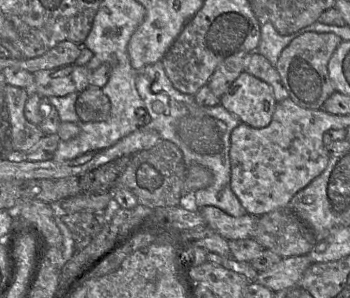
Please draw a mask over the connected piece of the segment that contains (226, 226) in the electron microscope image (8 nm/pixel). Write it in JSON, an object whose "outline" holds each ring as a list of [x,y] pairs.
{"outline":[[[205,206],[199,210],[206,221],[206,225],[227,241],[252,237],[258,216],[246,213],[240,217],[233,217],[214,206]]]}

